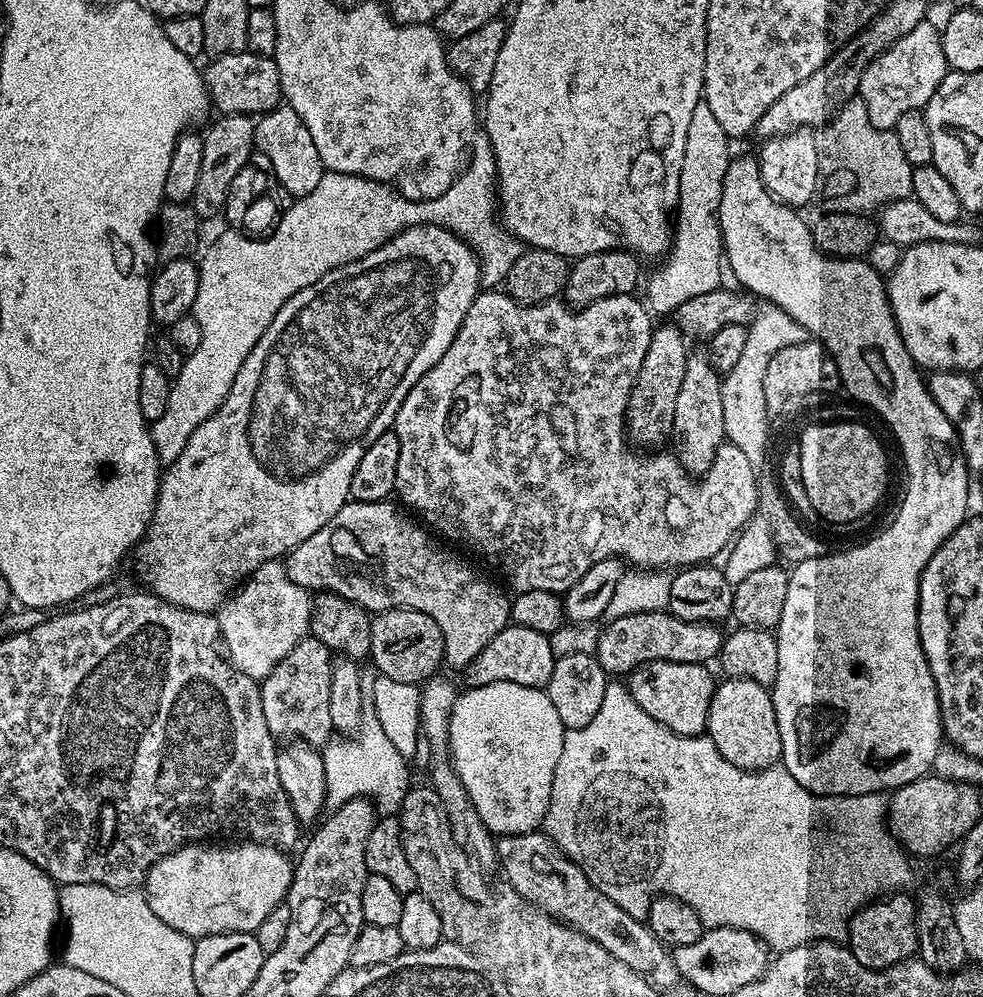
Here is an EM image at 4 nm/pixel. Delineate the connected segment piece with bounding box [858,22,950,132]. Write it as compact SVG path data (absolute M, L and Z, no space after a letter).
M931 22L914 26L910 34L898 38L877 60L866 66L866 74L862 74L862 82L858 93L864 101L870 122L883 132L895 129L898 118L906 114L906 110L923 109L930 102L934 90L942 82L942 78L950 70L946 62L946 54L940 41L941 29Z

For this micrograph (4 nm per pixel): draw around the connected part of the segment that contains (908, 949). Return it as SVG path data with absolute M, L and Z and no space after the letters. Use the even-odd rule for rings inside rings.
M888 894L865 904L848 924L846 947L867 968L889 968L917 955L916 901L911 895Z

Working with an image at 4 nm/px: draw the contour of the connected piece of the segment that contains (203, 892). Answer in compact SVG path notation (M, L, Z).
M193 842L154 862L142 885L142 895L150 910L154 910L166 926L174 926L174 930L193 938L227 932L255 933L256 928L262 926L266 914L270 914L274 906L285 903L294 864L291 859L288 861L289 853L285 849L275 848L273 844L236 843L240 844L211 848L211 843Z

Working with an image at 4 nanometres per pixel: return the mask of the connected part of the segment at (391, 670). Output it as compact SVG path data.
M391 608L372 616L370 630L370 660L376 663L376 672L397 682L420 686L444 664L444 639L438 622L430 614L409 608Z

